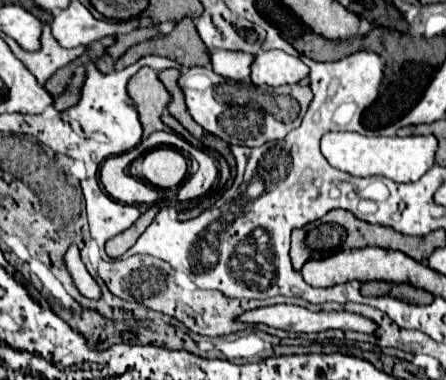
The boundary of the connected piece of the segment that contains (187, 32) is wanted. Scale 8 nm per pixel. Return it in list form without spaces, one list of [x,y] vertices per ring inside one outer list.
[[[190,17],[182,19],[176,23],[174,31],[168,35],[158,35],[154,39],[148,39],[144,43],[138,43],[130,47],[118,61],[116,69],[124,69],[132,63],[136,63],[144,55],[162,55],[178,61],[184,67],[194,67],[194,65],[206,65],[210,61],[208,49],[202,43],[194,21]]]

